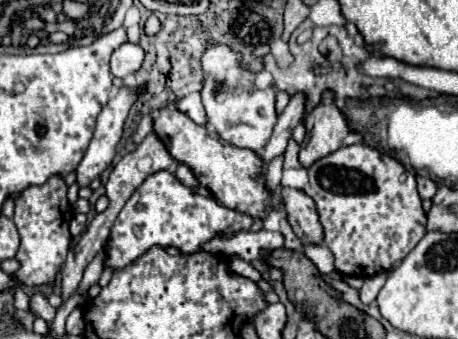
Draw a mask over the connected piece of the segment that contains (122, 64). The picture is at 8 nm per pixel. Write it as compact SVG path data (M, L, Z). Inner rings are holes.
M126 42L112 54L110 68L116 78L126 78L128 74L136 74L142 62L144 62L144 50L136 44Z

